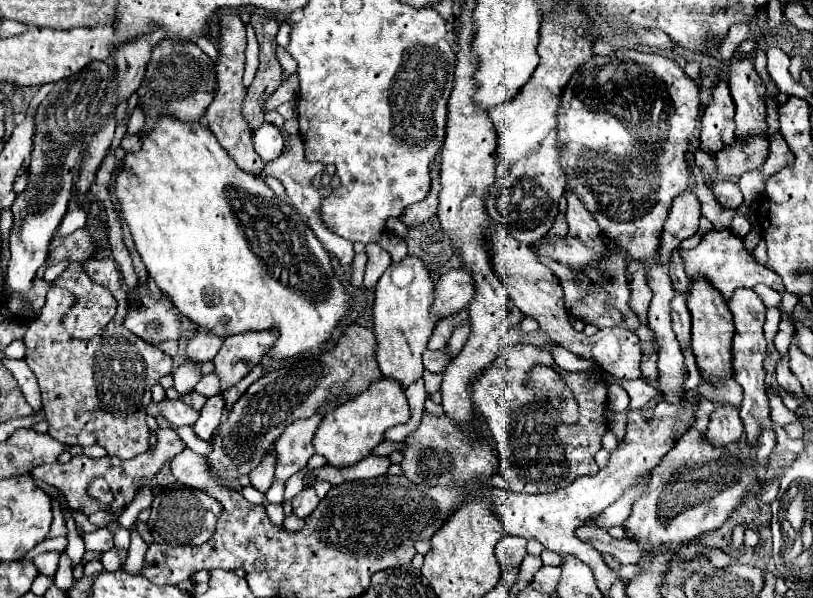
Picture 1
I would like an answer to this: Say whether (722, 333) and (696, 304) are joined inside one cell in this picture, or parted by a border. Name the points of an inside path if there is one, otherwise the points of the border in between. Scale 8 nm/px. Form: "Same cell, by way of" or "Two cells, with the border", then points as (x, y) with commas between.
Same cell, by way of (710, 314)

